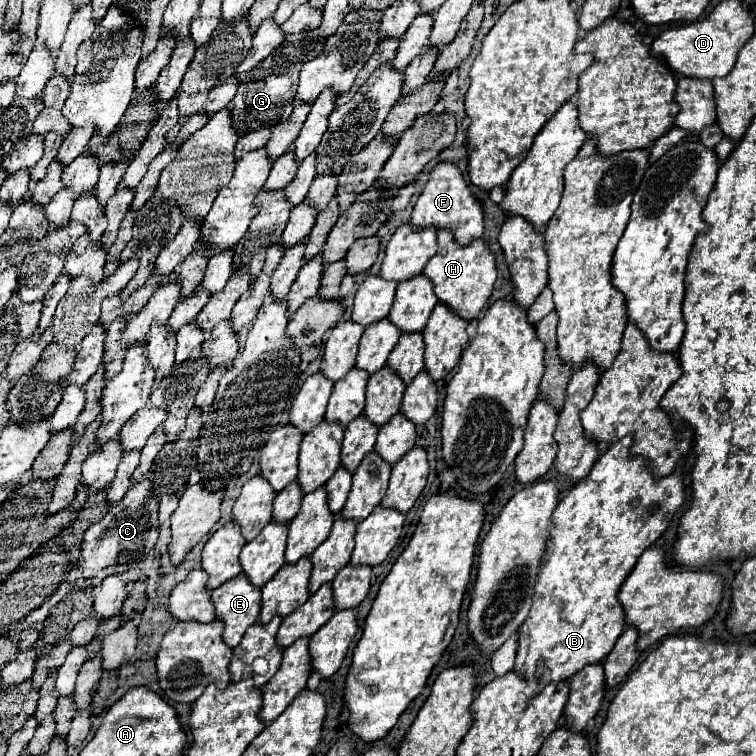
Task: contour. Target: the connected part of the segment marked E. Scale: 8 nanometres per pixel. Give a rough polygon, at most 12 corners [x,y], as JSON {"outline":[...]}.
{"outline":[[244,573],[212,591],[224,641],[260,619],[262,593]]}

